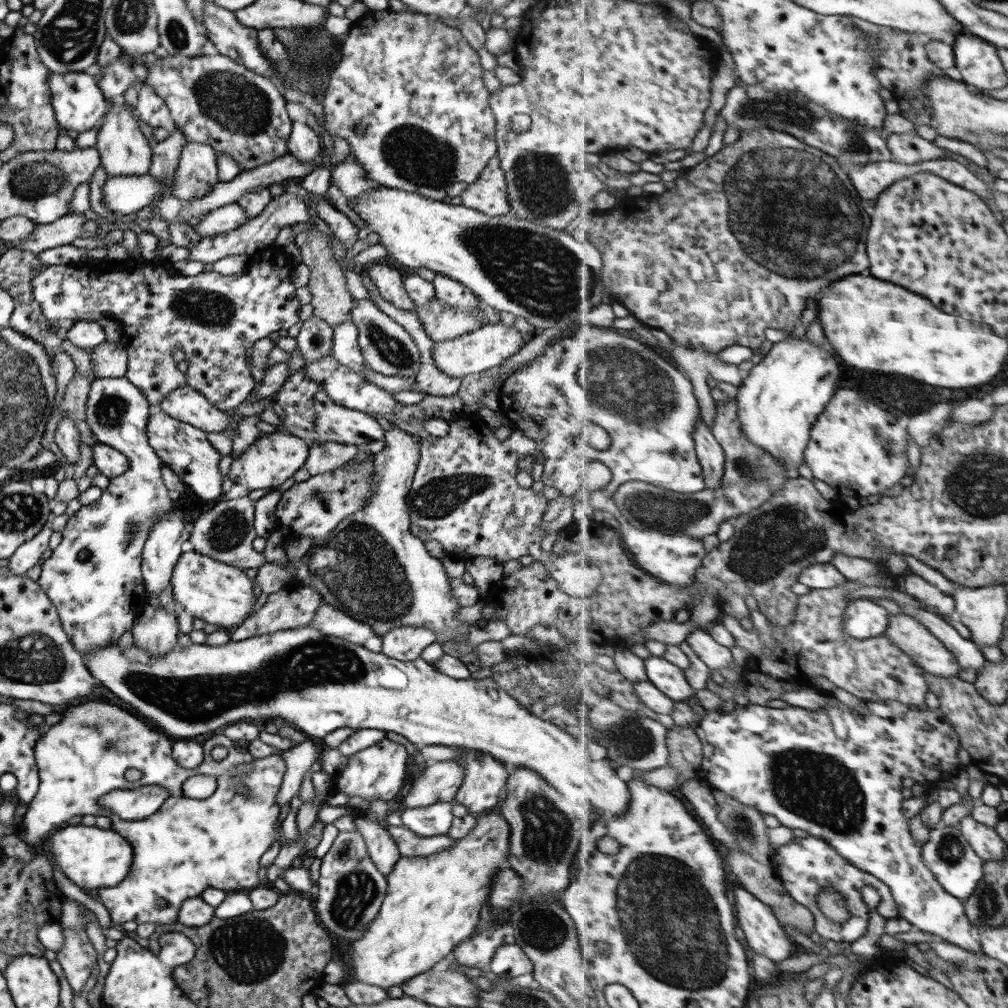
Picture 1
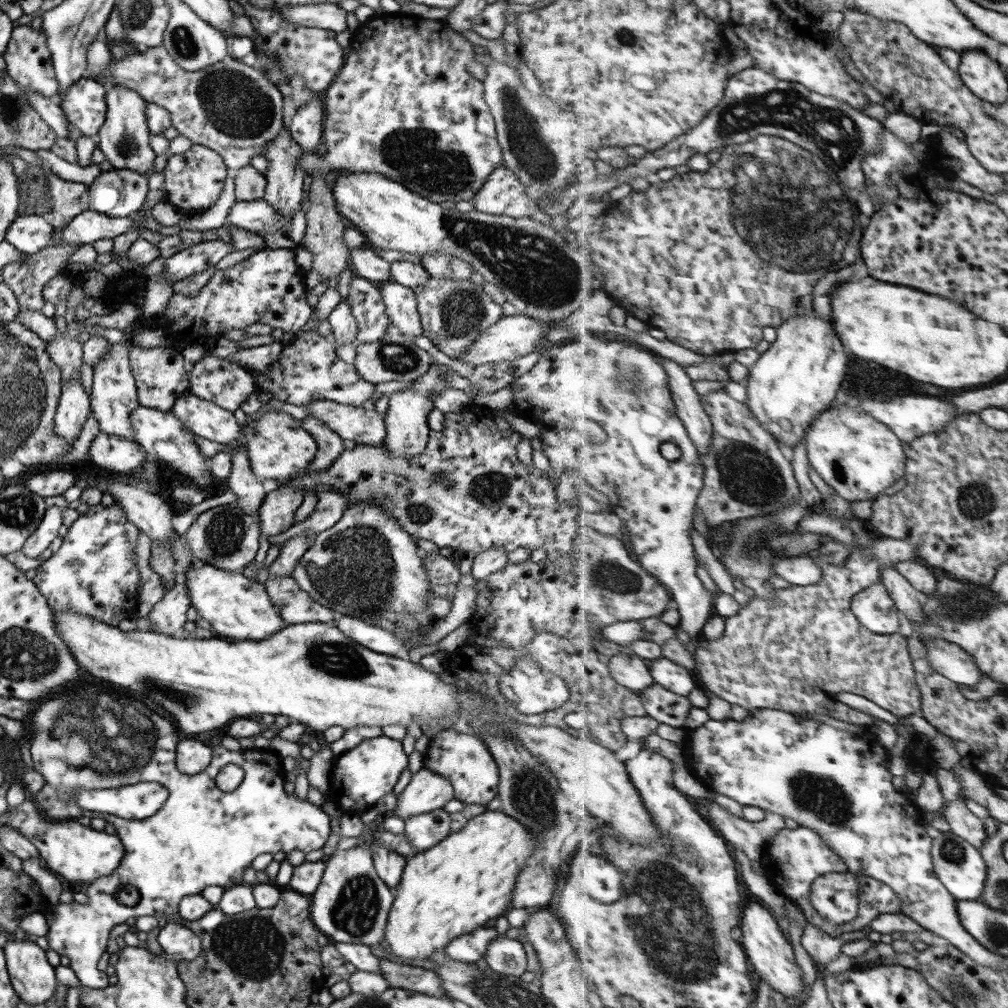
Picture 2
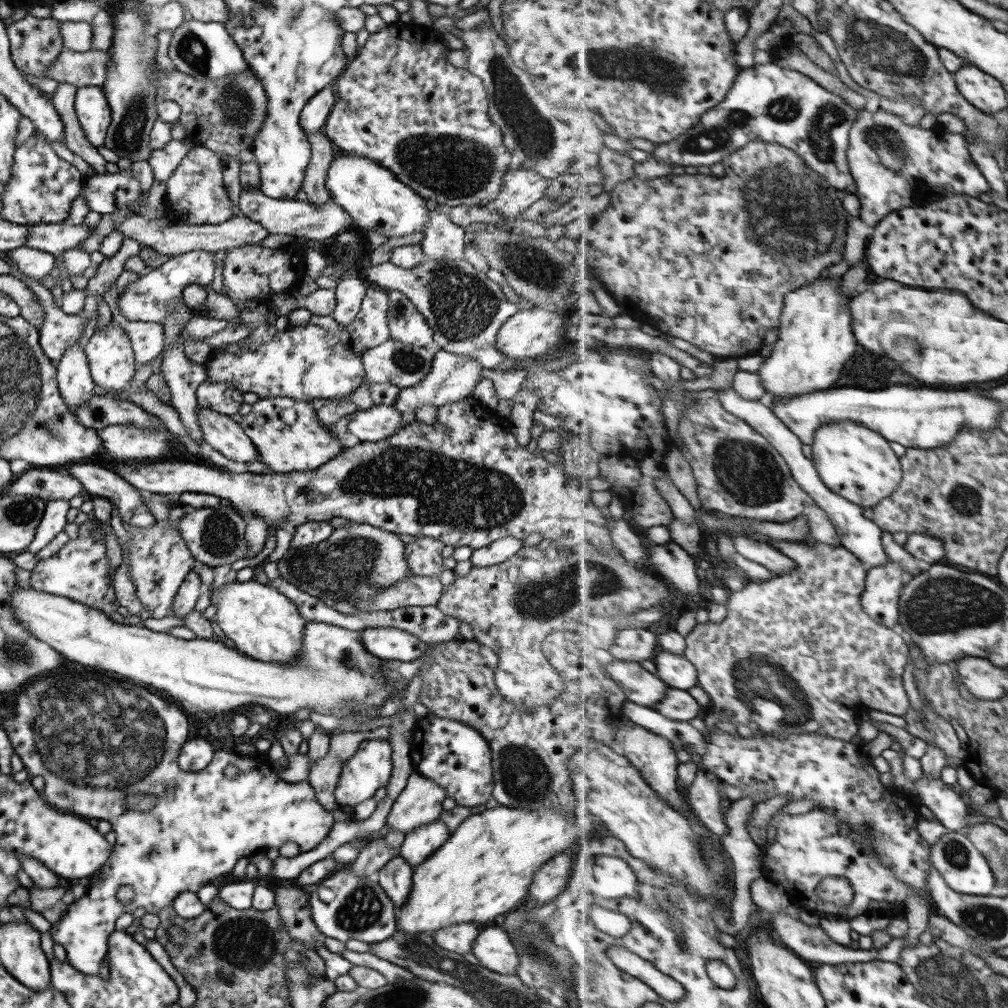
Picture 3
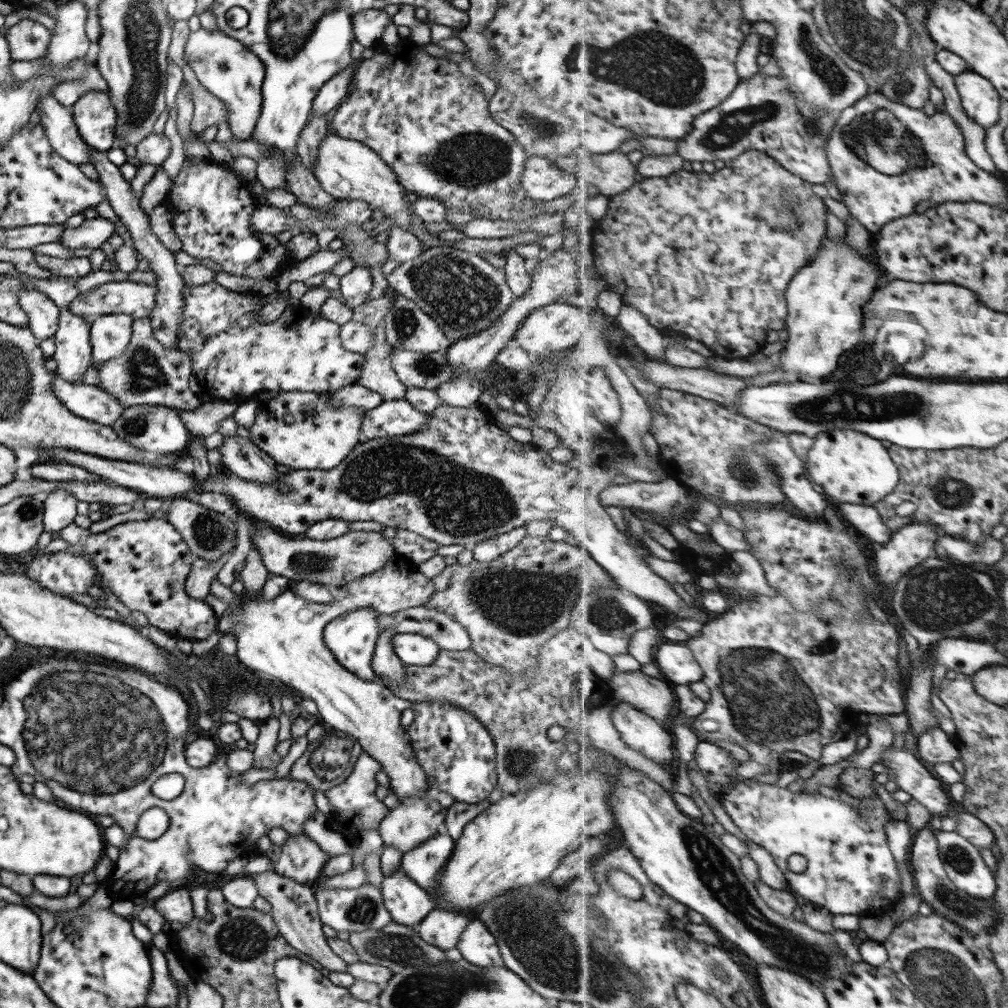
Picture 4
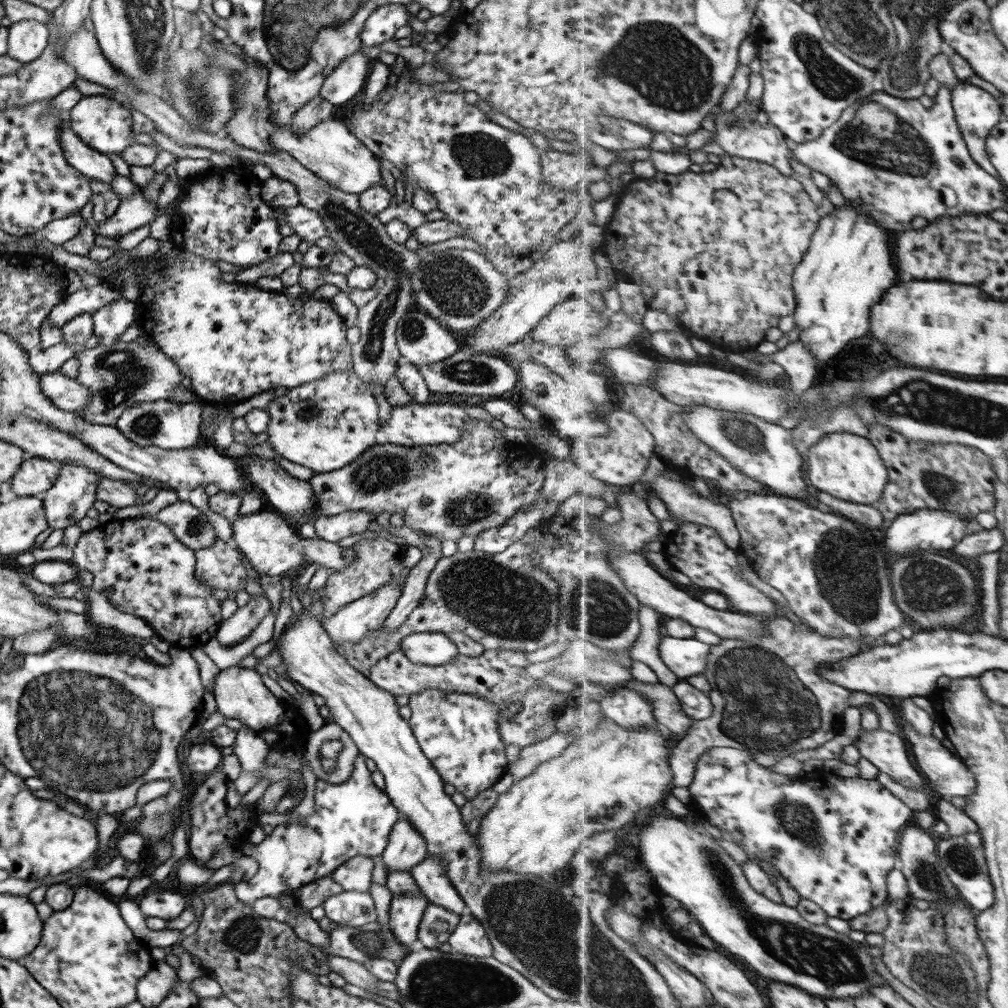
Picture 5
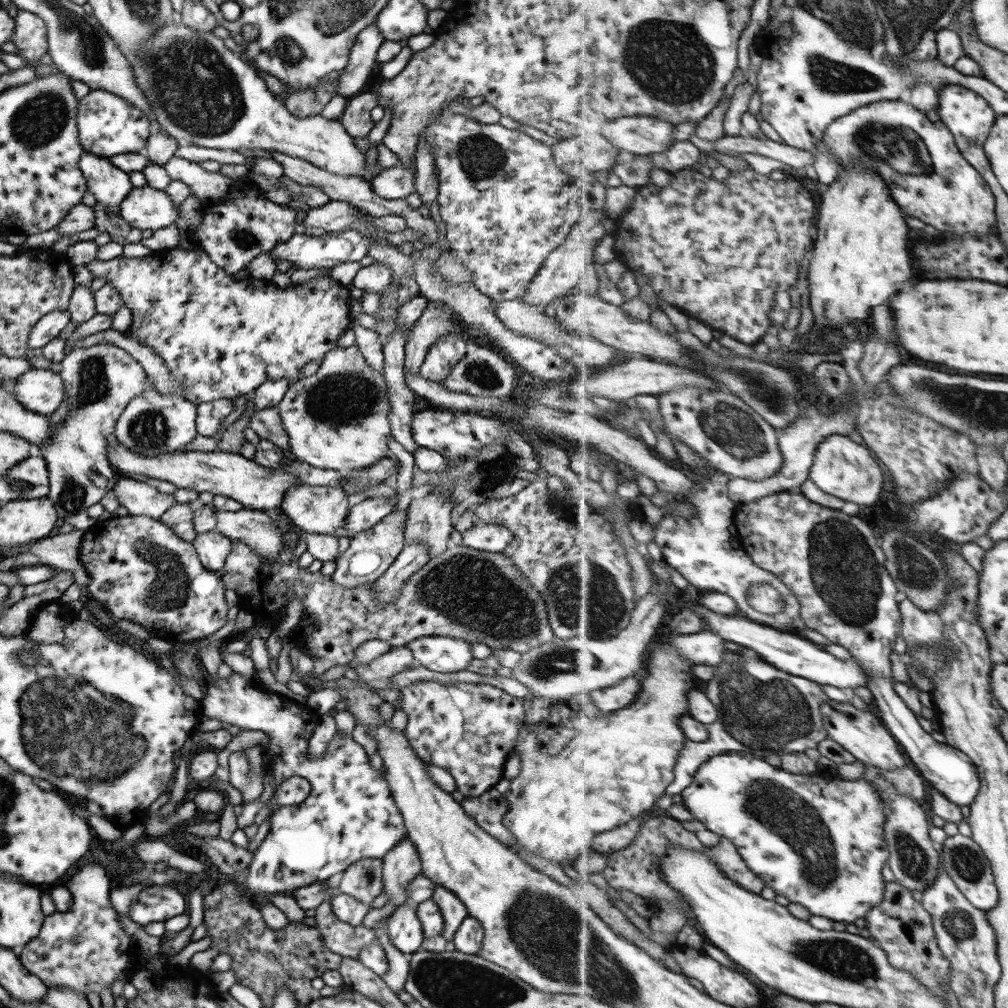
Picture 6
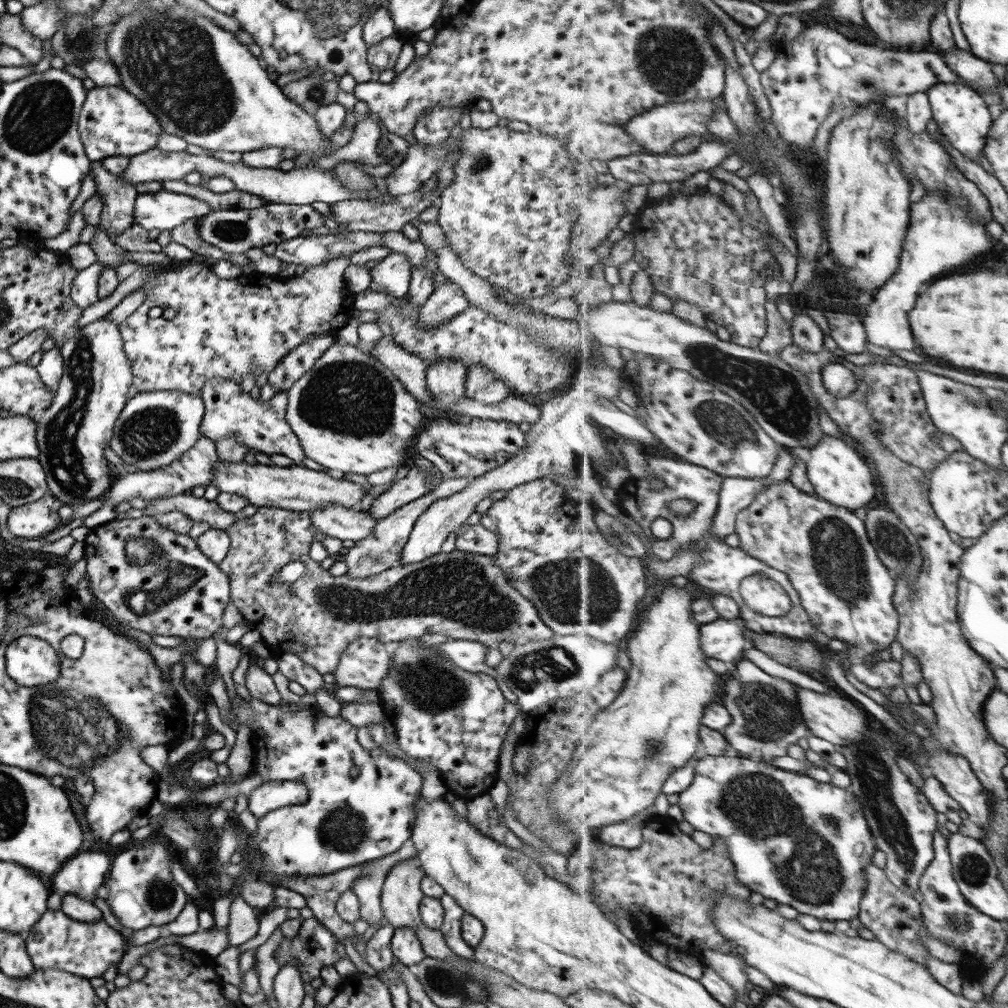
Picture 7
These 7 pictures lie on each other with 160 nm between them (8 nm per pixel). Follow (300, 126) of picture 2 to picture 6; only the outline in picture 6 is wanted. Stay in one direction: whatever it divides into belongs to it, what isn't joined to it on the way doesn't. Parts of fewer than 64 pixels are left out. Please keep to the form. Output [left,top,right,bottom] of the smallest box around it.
[333,22,384,99]

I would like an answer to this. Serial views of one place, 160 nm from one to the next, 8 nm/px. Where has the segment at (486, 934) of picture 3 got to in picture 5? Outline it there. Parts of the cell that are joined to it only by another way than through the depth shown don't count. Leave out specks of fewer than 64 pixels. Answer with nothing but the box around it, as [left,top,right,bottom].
[447,909,492,958]

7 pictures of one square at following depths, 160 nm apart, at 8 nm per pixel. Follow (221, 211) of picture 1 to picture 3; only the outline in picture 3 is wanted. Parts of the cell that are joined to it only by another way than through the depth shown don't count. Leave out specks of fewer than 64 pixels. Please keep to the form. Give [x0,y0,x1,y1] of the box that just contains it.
[238,188,353,241]

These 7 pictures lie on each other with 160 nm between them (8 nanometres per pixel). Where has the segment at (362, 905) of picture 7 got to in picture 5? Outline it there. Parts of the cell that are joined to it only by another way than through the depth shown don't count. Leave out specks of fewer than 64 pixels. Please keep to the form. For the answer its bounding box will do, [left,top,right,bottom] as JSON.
[329,855,372,892]

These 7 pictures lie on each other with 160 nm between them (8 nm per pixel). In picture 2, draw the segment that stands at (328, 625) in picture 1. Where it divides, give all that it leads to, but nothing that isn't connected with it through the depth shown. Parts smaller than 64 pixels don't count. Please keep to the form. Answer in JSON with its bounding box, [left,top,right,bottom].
[334,615,411,659]

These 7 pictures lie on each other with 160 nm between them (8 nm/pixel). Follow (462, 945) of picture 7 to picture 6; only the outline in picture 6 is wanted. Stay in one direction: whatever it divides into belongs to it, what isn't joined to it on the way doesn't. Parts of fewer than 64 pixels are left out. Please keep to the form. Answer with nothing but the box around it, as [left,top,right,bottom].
[430,885,468,945]

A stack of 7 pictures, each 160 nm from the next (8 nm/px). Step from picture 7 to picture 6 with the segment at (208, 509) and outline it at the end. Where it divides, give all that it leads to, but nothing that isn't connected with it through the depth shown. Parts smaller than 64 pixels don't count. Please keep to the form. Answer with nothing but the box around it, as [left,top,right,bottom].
[111,477,283,562]

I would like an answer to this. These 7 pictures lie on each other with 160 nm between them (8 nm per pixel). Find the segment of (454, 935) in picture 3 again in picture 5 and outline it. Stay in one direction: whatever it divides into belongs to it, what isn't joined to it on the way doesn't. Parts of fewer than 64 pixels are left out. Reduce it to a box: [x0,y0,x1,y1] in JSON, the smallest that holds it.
[416,903,459,949]

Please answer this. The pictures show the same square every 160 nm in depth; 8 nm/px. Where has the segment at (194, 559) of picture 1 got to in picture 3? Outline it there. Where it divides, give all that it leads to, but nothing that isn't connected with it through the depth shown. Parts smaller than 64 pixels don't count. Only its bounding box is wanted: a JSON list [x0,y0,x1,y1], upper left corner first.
[209,578,307,663]

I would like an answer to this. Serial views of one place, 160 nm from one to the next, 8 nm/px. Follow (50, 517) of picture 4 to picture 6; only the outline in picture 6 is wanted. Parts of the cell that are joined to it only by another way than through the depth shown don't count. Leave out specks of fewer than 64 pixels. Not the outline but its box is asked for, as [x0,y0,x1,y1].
[39,343,149,530]

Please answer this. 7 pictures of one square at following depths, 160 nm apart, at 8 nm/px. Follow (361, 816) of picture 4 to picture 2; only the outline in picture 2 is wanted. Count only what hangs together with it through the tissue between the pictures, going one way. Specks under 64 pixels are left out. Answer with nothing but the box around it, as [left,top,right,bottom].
[329,735,407,812]

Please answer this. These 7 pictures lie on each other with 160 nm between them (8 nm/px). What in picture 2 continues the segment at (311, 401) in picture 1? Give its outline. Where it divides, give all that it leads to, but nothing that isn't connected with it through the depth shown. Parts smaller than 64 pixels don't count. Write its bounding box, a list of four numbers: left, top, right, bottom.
[305,399,385,446]

